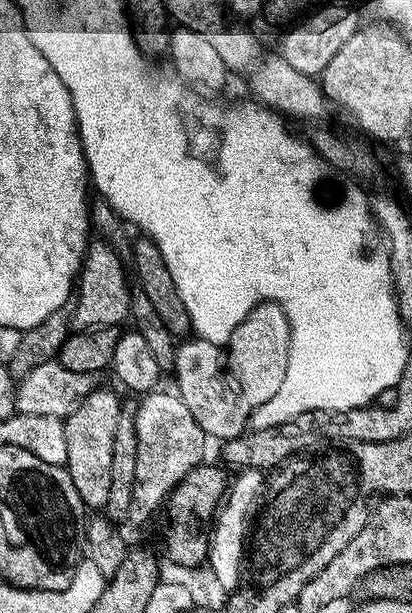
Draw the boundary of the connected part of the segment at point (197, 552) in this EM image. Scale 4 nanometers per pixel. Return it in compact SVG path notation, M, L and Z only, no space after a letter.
M208 462L196 464L178 482L177 487L169 493L167 499L167 508L169 506L169 529L165 532L165 548L169 551L167 552L168 559L174 560L175 563L183 567L196 568L206 559L209 551L209 541L205 538L197 540L196 534L193 533L193 519L198 516L199 519L207 519L206 521L208 521L214 515L219 501L226 495L227 476L225 480L224 472L226 469L224 467L221 468L216 468L215 465L208 464Z

